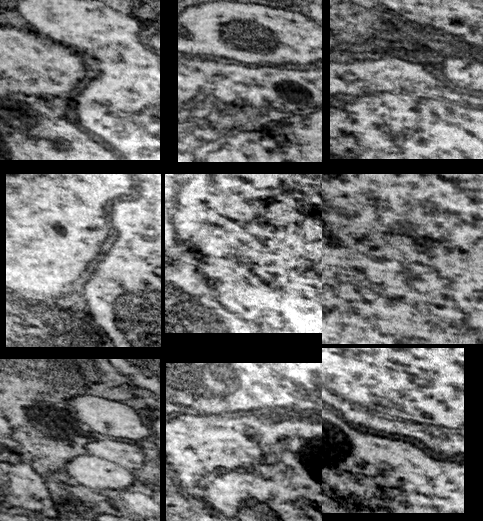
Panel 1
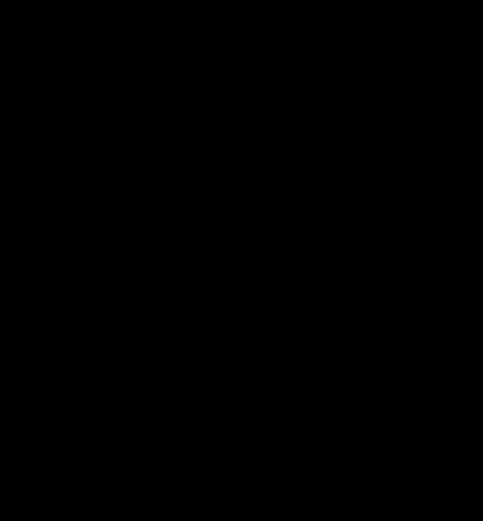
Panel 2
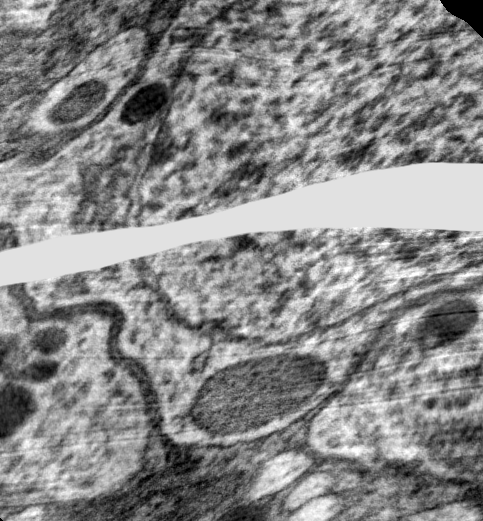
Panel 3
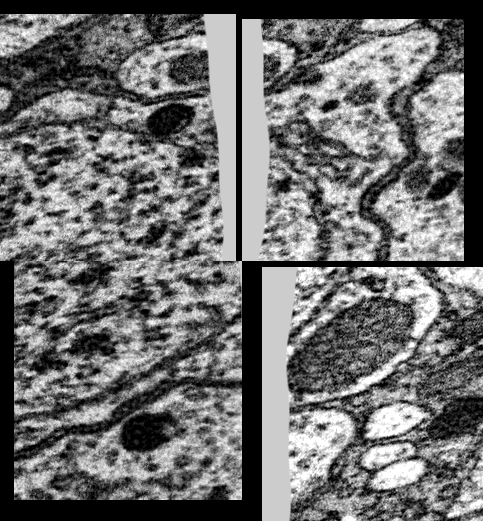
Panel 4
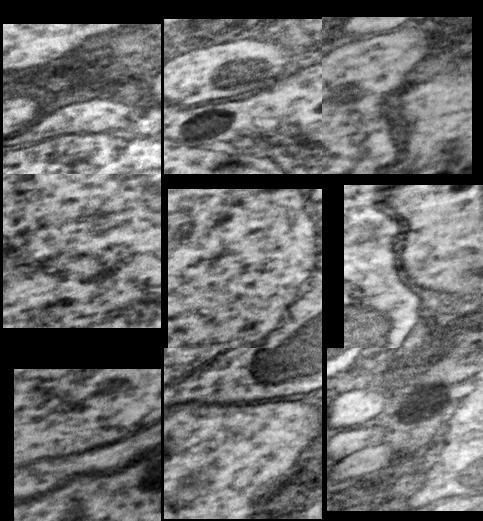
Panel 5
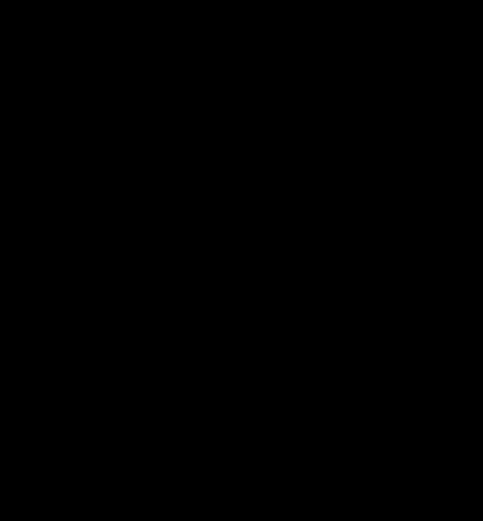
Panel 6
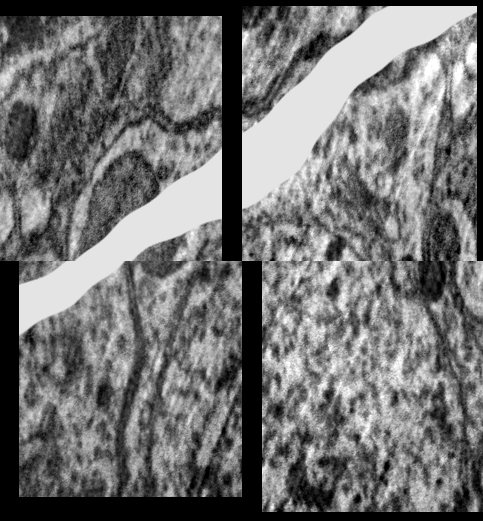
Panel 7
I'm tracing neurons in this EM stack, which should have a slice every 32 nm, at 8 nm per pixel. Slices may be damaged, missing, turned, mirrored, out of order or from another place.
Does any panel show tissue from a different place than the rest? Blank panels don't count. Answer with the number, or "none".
none

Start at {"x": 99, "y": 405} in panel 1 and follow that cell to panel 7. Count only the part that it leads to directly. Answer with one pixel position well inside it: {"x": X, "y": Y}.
{"x": 34, "y": 214}

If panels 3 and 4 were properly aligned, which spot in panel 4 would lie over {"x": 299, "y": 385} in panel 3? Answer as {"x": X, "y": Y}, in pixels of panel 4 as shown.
{"x": 318, "y": 374}

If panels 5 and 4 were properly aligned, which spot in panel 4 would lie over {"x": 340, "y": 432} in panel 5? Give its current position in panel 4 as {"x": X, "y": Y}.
{"x": 370, "y": 448}

